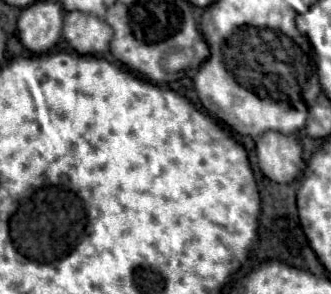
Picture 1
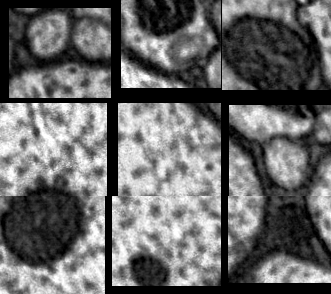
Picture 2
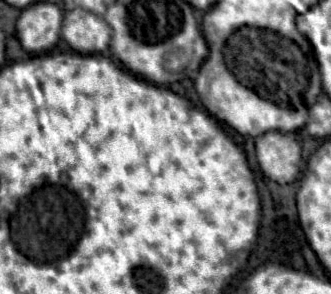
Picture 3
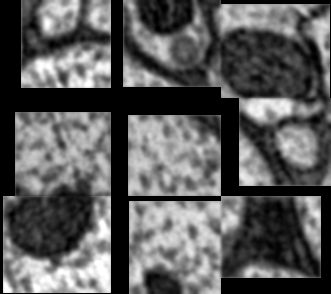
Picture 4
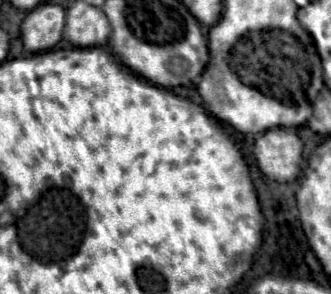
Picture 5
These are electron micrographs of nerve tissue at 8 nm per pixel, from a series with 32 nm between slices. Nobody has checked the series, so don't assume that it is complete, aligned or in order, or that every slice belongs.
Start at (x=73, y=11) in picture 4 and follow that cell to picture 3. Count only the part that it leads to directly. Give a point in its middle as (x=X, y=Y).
(x=39, y=28)

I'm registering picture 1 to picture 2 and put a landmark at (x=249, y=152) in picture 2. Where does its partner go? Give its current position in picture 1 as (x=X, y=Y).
(x=242, y=146)

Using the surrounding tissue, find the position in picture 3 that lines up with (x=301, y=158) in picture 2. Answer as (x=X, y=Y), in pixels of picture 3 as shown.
(x=294, y=152)

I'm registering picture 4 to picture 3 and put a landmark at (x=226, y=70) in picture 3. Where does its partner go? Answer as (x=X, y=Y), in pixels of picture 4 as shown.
(x=222, y=78)

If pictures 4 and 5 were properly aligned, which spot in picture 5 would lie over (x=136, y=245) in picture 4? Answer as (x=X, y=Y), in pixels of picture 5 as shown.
(x=121, y=239)

